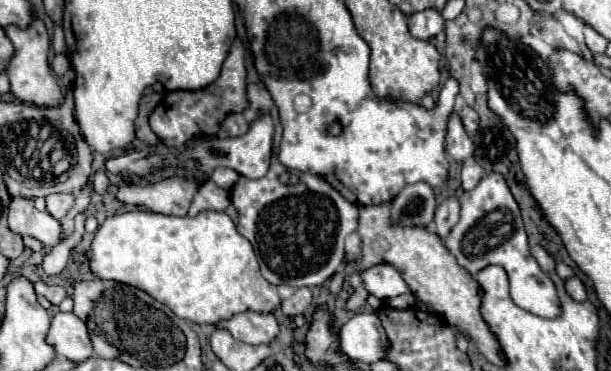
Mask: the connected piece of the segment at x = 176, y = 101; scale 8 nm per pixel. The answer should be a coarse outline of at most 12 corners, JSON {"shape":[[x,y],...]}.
{"shape":[[235,39],[222,77],[200,91],[172,91],[150,127],[184,147],[246,101],[245,49]]}

